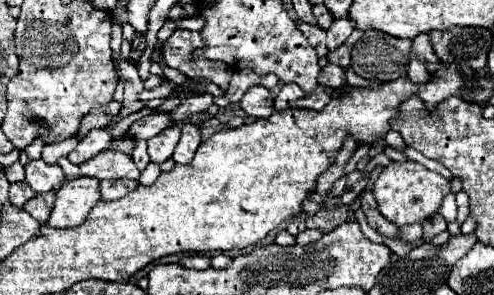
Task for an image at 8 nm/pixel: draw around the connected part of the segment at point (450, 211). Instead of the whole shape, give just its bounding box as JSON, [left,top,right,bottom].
[440,193,456,221]

